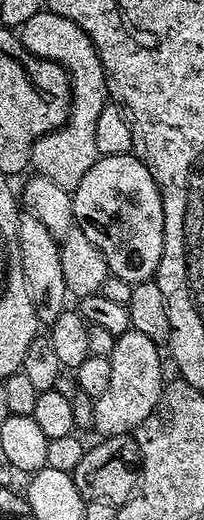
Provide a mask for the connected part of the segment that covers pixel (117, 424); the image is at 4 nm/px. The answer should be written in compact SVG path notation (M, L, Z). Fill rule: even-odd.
M137 329L117 337L114 351L108 358L110 363L110 384L102 395L94 399L94 423L92 429L100 432L101 438L123 437L135 434L136 429L158 403L166 384L164 365L160 362L161 346L154 339L142 335Z

